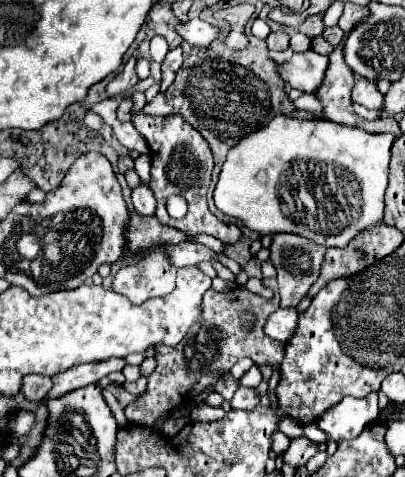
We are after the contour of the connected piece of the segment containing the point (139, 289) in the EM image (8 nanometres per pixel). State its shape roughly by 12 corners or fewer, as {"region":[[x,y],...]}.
{"region":[[161,252],[121,268],[111,288],[141,304],[173,292],[175,272]]}

